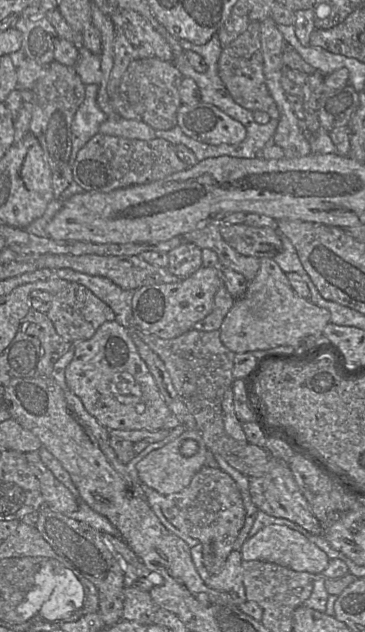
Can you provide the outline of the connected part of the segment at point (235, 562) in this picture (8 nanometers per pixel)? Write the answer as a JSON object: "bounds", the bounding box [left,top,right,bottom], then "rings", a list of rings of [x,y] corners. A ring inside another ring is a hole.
{"bounds":[207,550,247,606],"rings":[[[232,550],[222,571],[219,574],[211,575],[207,584],[212,589],[228,593],[237,606],[247,601],[242,561],[241,552]]]}

